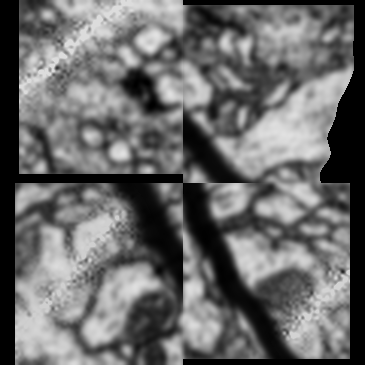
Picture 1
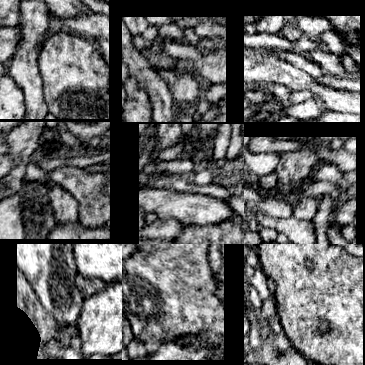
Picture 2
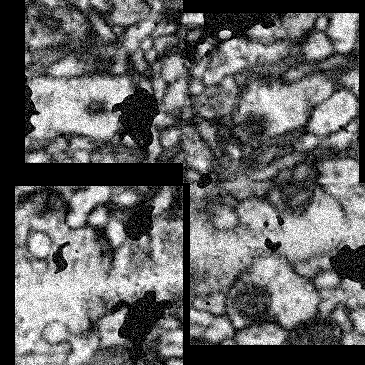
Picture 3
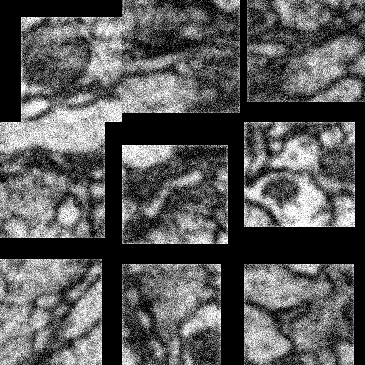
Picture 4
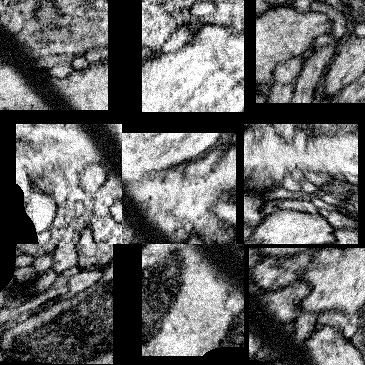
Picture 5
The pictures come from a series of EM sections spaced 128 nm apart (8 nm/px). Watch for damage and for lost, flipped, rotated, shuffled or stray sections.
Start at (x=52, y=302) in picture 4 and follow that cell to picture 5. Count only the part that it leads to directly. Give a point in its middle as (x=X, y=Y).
(x=66, y=255)

